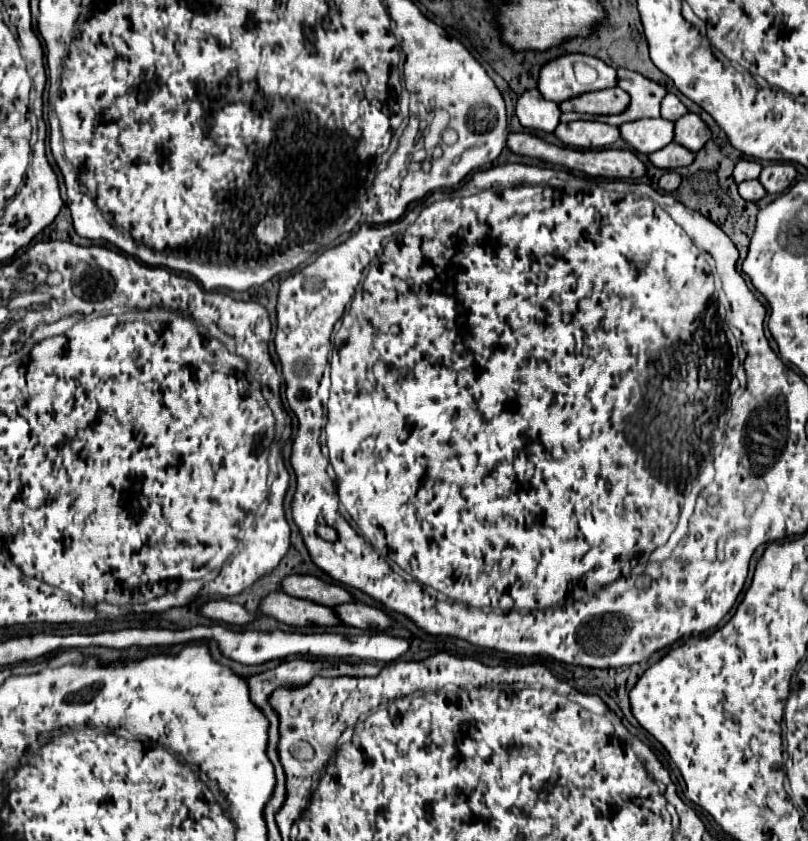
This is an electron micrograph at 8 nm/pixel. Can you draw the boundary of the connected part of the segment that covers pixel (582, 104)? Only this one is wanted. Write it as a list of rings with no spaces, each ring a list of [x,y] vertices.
[[[615,87],[615,89],[591,91],[587,95],[569,99],[561,103],[561,111],[577,111],[591,115],[619,115],[629,107],[629,103],[631,97],[625,91],[621,91],[621,87]]]

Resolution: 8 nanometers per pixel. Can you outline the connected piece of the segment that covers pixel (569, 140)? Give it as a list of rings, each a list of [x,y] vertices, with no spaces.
[[[597,121],[561,123],[555,129],[555,135],[567,147],[577,147],[577,149],[603,149],[621,139],[619,127],[611,127]]]

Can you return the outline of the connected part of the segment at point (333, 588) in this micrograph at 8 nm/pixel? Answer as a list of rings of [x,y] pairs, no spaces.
[[[311,575],[287,577],[283,581],[283,591],[289,593],[291,597],[309,599],[309,601],[315,601],[315,603],[327,605],[327,607],[337,607],[337,605],[355,601],[353,595],[349,591],[345,591],[343,587],[325,583],[319,577],[311,577]]]

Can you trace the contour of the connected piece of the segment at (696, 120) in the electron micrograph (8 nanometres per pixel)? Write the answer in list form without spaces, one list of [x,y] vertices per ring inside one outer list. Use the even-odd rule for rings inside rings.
[[[689,113],[687,117],[683,115],[681,119],[675,121],[675,143],[687,147],[689,151],[697,153],[701,147],[705,147],[709,139],[711,139],[711,131],[699,115]]]

